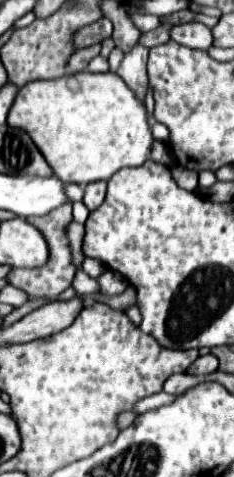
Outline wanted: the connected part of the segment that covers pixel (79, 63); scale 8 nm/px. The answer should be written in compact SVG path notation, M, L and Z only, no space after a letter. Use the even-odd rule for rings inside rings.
M95 44L91 48L81 48L79 52L73 52L73 56L69 56L69 62L67 62L67 68L73 70L73 72L79 72L79 70L85 70L85 66L89 64L91 58L95 58L99 54L101 46Z

